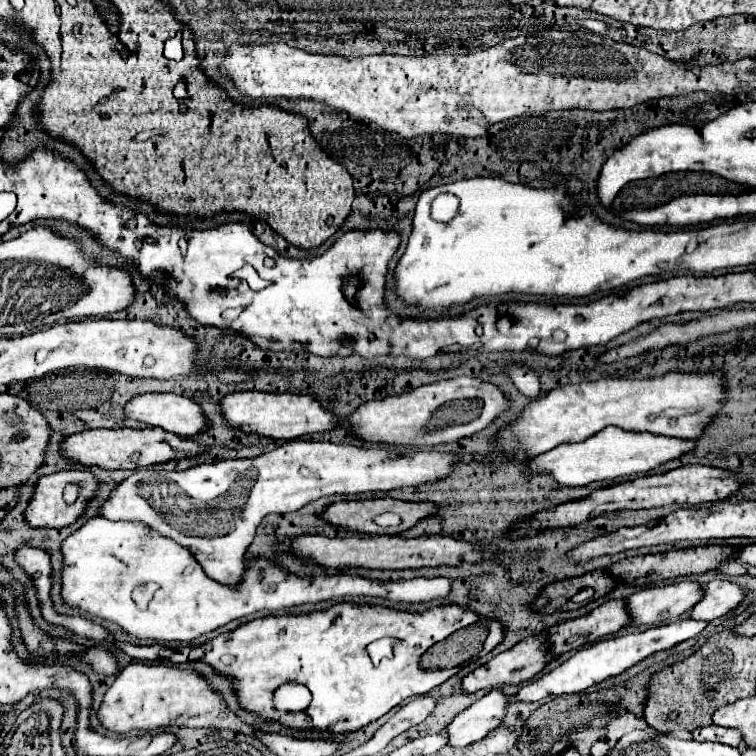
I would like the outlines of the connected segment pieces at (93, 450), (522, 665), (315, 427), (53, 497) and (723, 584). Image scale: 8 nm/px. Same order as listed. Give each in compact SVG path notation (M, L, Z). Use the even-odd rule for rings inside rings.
M118 428L118 430L84 430L78 434L70 434L60 442L60 454L70 460L84 466L98 466L104 470L118 470L118 468L144 468L150 464L160 464L168 460L178 460L182 456L198 454L200 446L184 440L180 436L174 436L162 428L144 428L144 430L132 430L132 428Z
M542 632L536 634L536 636L528 636L522 642L518 642L516 646L512 646L510 650L494 656L492 660L488 660L486 664L478 666L468 676L464 676L462 684L460 684L460 690L464 694L470 694L470 692L478 692L478 690L494 690L494 688L502 688L502 686L518 686L518 684L530 680L532 676L536 676L546 666L546 662L550 662L552 658L554 656L546 654L546 636Z
M254 390L232 392L220 398L218 408L230 428L240 430L244 434L260 434L266 438L294 440L304 434L332 430L338 422L342 422L334 418L330 412L322 410L322 406L316 400L300 394L272 394L272 392L254 392Z
M64 470L64 472L50 474L50 476L42 476L42 478L38 478L38 482L34 486L34 492L32 492L32 498L26 504L24 522L34 526L34 528L62 528L62 526L68 526L82 514L86 500L94 492L96 492L96 478L86 470ZM72 482L80 486L78 488L78 500L72 502L72 504L66 504L64 502L64 488L70 486Z
M716 578L708 582L704 588L706 596L702 596L702 600L694 604L694 610L688 612L688 618L692 620L712 622L730 612L732 608L736 608L744 598L744 588L726 578Z

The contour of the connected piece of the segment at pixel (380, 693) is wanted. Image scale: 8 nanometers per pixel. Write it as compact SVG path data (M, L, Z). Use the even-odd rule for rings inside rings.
M336 604L322 612L312 614L300 614L300 616L266 616L260 620L252 620L248 624L238 626L236 630L228 634L220 634L214 640L206 642L206 662L216 668L216 672L224 678L232 678L234 694L238 698L238 704L254 714L256 718L264 716L276 716L270 704L270 696L274 688L286 680L298 680L308 684L312 692L312 704L308 712L312 714L312 722L316 724L316 730L326 730L332 734L348 734L364 728L366 724L378 720L386 712L390 712L400 702L416 696L426 694L434 686L446 682L450 676L458 672L458 668L452 670L420 670L420 656L436 642L444 640L452 632L470 626L478 622L478 614L470 610L462 610L458 606L436 606L426 610L424 614L410 614L410 612L398 612L388 610L380 606L354 606L354 604ZM380 638L398 638L400 644L394 648L394 676L382 676L376 666L372 666L370 658L366 656L366 646Z

